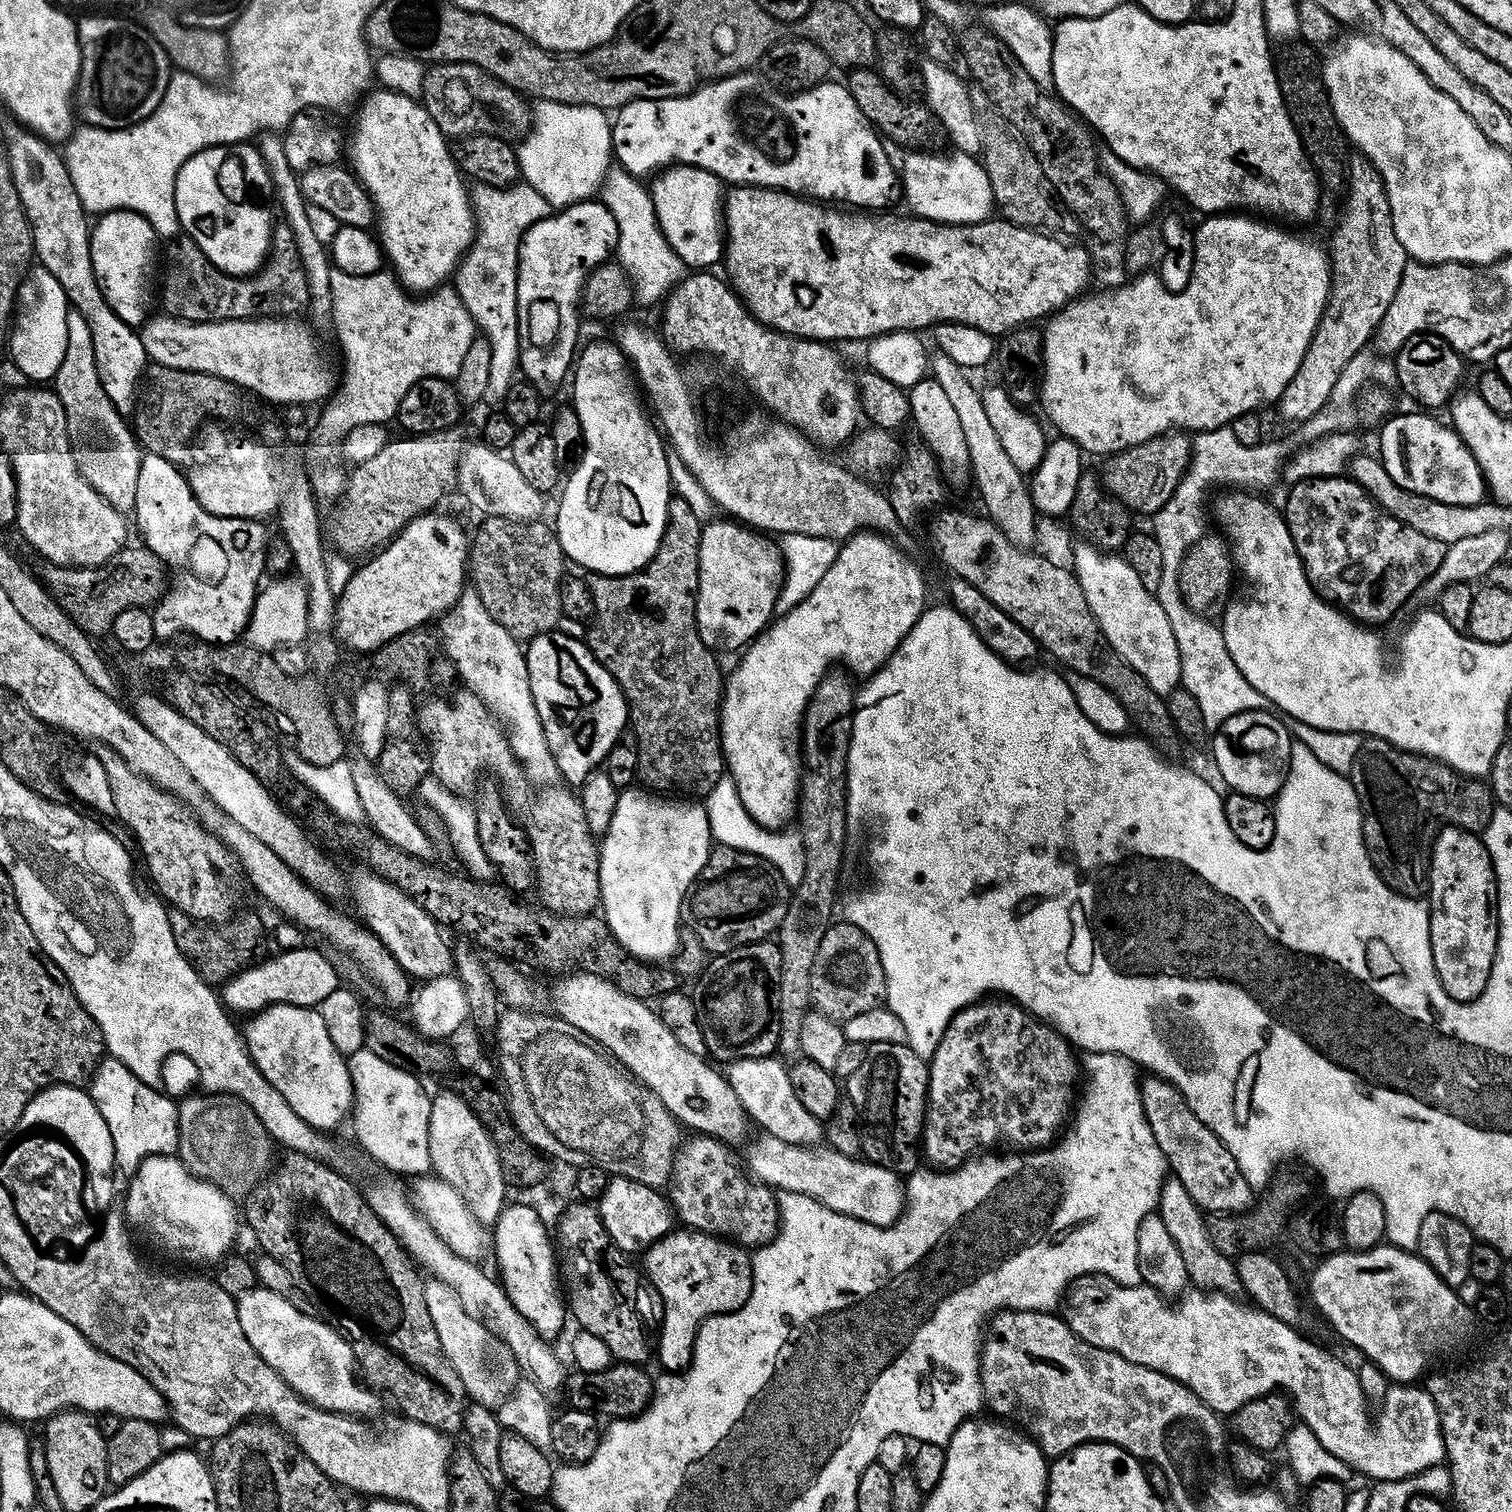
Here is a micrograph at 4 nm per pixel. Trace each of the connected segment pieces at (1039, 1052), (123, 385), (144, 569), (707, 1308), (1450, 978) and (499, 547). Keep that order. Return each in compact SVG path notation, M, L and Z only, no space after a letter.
M988 998L978 1004L973 1004L970 1008L963 1008L950 1022L938 1050L932 1055L930 1067L928 1069L928 1103L926 1105L926 1115L924 1117L924 1133L922 1135L922 1156L940 1170L955 1170L961 1164L971 1161L973 1157L983 1148L992 1148L995 1144L1013 1144L1016 1150L1043 1150L1051 1148L1057 1143L1058 1135L1056 1131L1060 1127L1065 1127L1064 1119L1069 1116L1074 1108L1074 1096L1072 1100L1072 1087L1076 1084L1076 1079L1081 1079L1082 1064L1076 1061L1078 1052L1075 1047L1057 1032L1051 1024L1033 1016L1027 1008L1021 1008L1019 1004L1007 998Z
M11 127L2 132L2 136L8 141L14 182L32 227L35 255L43 268L50 270L50 274L62 282L69 305L80 312L86 322L90 322L90 330L94 334L94 358L98 358L98 378L102 378L102 386L121 416L131 417L138 407L138 393L150 364L146 346L140 332L114 314L100 289L92 261L92 228L88 224L90 216L84 211L82 198L78 198L78 190L70 178L65 157L61 153L59 156L49 141L35 136L27 128Z
M125 546L113 558L110 566L103 568L62 568L49 567L46 584L62 601L81 628L93 637L111 633L118 614L126 614L131 608L151 609L159 605L165 591L164 572L166 565L143 546Z
M676 1230L671 1236L665 1236L643 1253L644 1268L648 1271L648 1280L656 1287L660 1300L664 1303L664 1329L660 1332L660 1364L668 1374L680 1374L692 1364L692 1355L696 1349L696 1336L700 1327L712 1316L730 1316L740 1312L750 1302L754 1290L752 1256L741 1245L733 1244L724 1238L709 1236L706 1232Z
M1445 827L1439 837L1435 837L1430 853L1430 907L1432 910L1432 949L1438 978L1446 994L1459 1004L1472 1004L1483 996L1490 982L1492 967L1496 961L1496 951L1500 941L1500 895L1496 889L1496 867L1492 855L1486 850L1483 839L1477 833L1464 828Z
M497 516L487 517L485 524L474 532L474 541L470 546L470 580L474 590L482 598L486 610L515 640L530 642L534 638L544 636L548 632L557 631L561 627L560 620L565 611L560 608L560 600L556 600L556 584L560 581L560 552L562 546L556 548L558 538L552 540L544 528L531 528L523 520L507 520Z

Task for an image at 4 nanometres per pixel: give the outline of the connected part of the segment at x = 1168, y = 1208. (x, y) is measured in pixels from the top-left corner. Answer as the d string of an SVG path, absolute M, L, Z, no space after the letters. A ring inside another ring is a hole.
M1165 1179L1158 1215L1166 1222L1166 1228L1170 1230L1178 1250L1182 1252L1182 1262L1186 1262L1188 1278L1193 1285L1203 1286L1208 1290L1232 1290L1232 1287L1235 1289L1239 1285L1235 1263L1229 1257L1223 1256L1214 1246L1214 1242L1210 1242L1205 1213L1196 1205L1194 1198L1190 1198L1190 1193L1180 1180Z

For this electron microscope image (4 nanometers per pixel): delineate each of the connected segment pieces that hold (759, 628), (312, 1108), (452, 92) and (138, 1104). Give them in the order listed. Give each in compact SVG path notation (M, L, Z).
M709 523L698 540L698 561L701 564L699 618L716 630L722 642L722 654L747 649L764 635L777 615L776 603L780 600L786 575L784 558L777 545L775 548L760 536L763 535L739 523L733 528L716 528Z
M274 1004L251 1017L242 1035L258 1070L286 1098L290 1110L311 1128L330 1134L339 1124L349 1123L354 1112L356 1091L348 1060L334 1046L319 1011Z
M473 64L435 65L426 78L422 103L449 138L467 138L481 132L502 134L509 142L520 142L532 131L534 112L529 101Z
M111 1058L100 1061L90 1084L90 1095L102 1118L106 1118L106 1126L110 1126L116 1166L121 1173L125 1172L125 1177L135 1176L150 1158L176 1156L180 1151L180 1110L177 1101L164 1094L143 1084L122 1062Z

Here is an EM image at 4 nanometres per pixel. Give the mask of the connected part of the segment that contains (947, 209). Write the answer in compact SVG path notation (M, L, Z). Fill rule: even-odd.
M916 150L902 164L902 196L908 199L915 215L935 224L982 224L993 219L996 195L983 163L975 156L951 154L931 156L928 150Z

